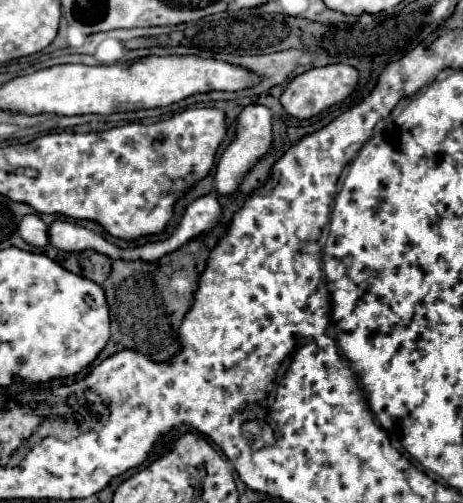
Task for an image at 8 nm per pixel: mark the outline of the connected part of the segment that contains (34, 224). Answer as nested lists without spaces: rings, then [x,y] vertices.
[[[26,214],[20,220],[18,232],[32,246],[46,246],[48,244],[48,226],[36,214]]]

